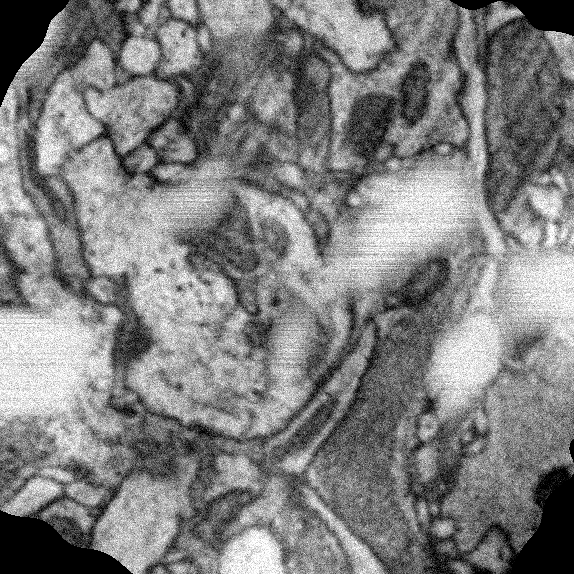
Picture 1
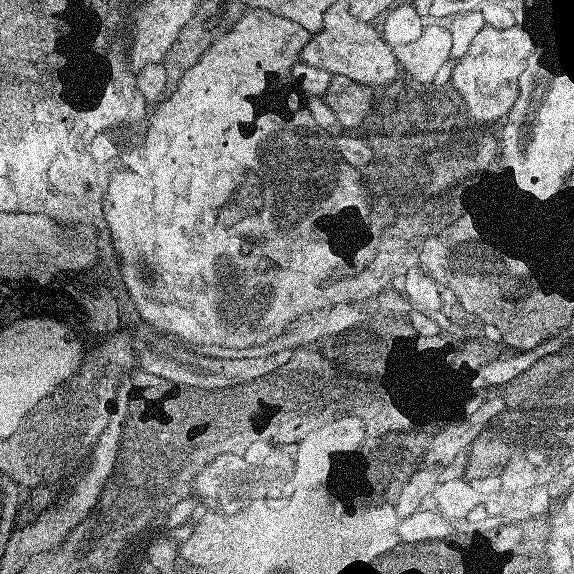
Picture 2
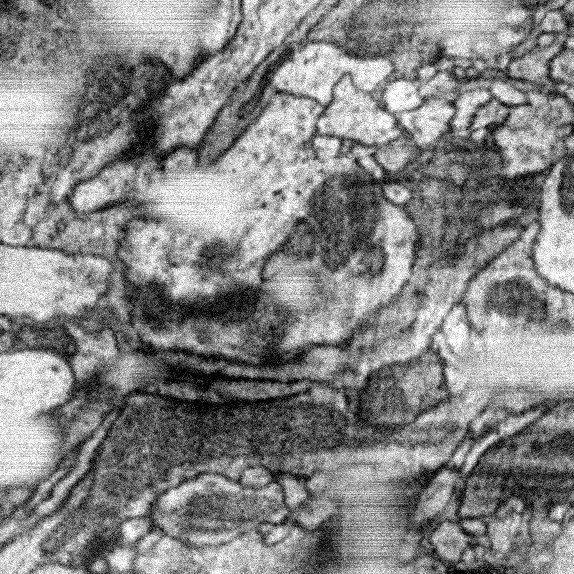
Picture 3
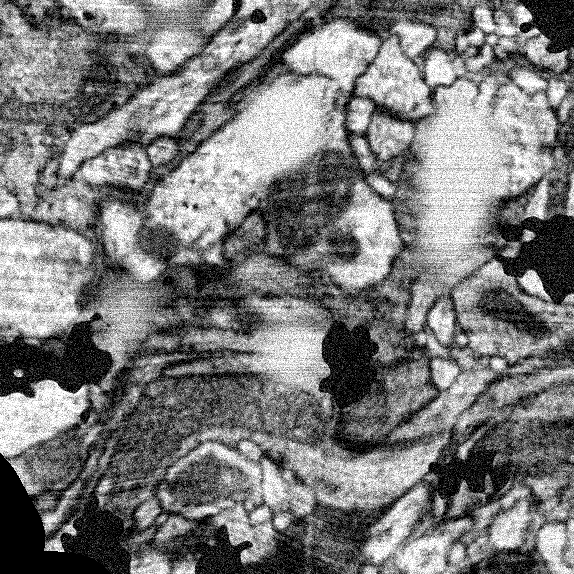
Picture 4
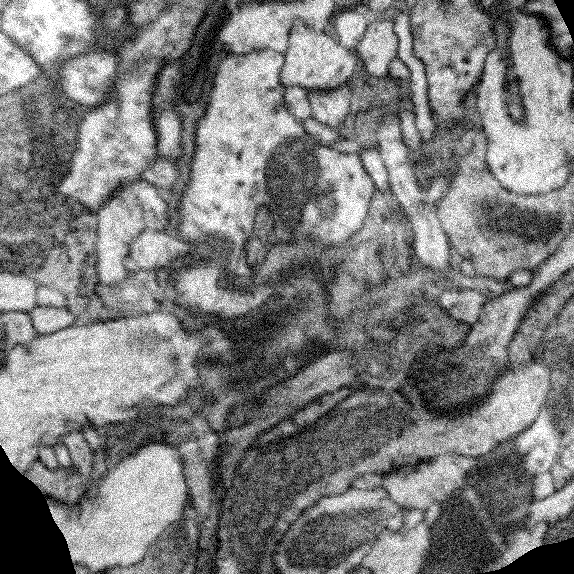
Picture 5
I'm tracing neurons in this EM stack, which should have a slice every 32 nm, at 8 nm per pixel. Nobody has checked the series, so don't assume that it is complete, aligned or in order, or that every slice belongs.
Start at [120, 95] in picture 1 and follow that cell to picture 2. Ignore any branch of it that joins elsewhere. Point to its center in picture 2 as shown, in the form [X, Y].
[348, 48]

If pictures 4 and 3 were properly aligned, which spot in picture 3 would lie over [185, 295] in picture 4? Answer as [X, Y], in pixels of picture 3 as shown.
[198, 320]

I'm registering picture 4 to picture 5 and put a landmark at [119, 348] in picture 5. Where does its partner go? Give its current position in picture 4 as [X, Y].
[48, 262]

